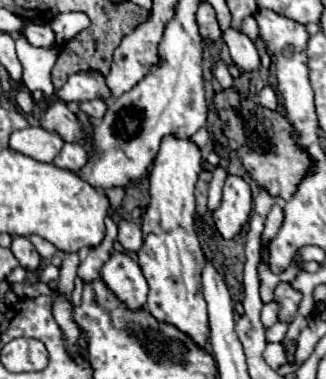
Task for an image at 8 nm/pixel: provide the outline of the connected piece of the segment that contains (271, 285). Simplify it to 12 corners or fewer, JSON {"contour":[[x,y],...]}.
{"contour":[[259,265],[261,299],[271,301],[271,291],[283,279]]}

